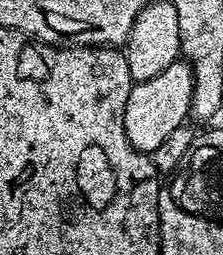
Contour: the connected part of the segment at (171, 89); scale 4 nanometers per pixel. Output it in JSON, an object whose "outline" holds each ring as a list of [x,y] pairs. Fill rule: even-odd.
{"outline":[[[183,60],[171,63],[165,72],[158,73],[151,80],[134,83],[129,92],[129,100],[125,100],[123,113],[123,128],[129,144],[150,156],[168,138],[169,132],[173,132],[173,128],[188,121],[192,96],[193,72]]]}

